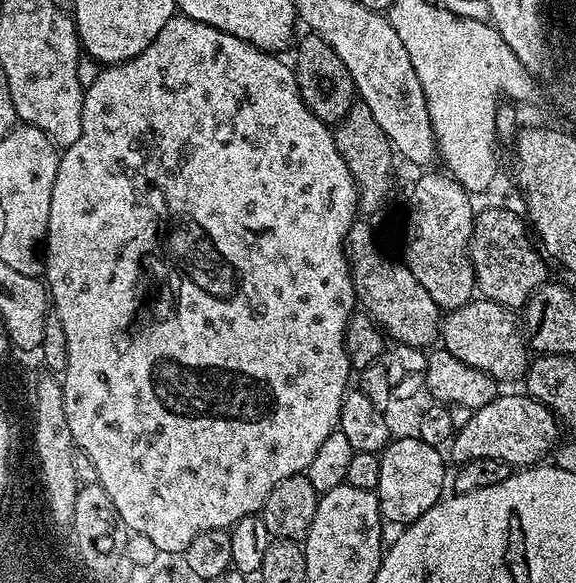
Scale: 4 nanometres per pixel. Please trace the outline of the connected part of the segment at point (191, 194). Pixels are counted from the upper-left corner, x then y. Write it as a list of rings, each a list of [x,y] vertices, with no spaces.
[[[183,16],[172,17],[166,28],[162,28],[162,32],[154,36],[146,52],[138,52],[138,56],[125,62],[105,65],[94,84],[85,89],[82,104],[82,136],[78,136],[74,144],[63,147],[58,164],[58,176],[54,176],[54,196],[50,196],[50,220],[46,245],[42,250],[42,274],[46,279],[46,289],[54,312],[62,320],[62,328],[66,328],[68,363],[62,375],[66,424],[70,424],[70,436],[79,453],[94,464],[96,482],[106,490],[129,531],[133,535],[146,536],[154,544],[154,548],[164,556],[183,555],[184,550],[190,548],[190,540],[194,540],[194,536],[202,532],[228,530],[238,520],[251,514],[260,514],[266,504],[266,496],[270,496],[274,484],[295,474],[305,473],[310,460],[314,460],[318,447],[325,442],[326,436],[330,436],[338,429],[342,400],[350,389],[350,367],[344,347],[344,333],[350,316],[357,309],[358,299],[346,257],[346,239],[353,229],[352,221],[355,220],[356,214],[358,215],[356,182],[351,176],[350,168],[346,166],[346,161],[335,148],[333,131],[325,123],[318,121],[310,112],[310,108],[306,108],[306,104],[300,99],[295,69],[289,63],[287,66],[280,58],[283,57],[267,50],[259,50],[246,40],[238,40],[238,36],[227,34],[218,28],[210,28],[210,24],[202,24],[198,20],[190,20]]]

